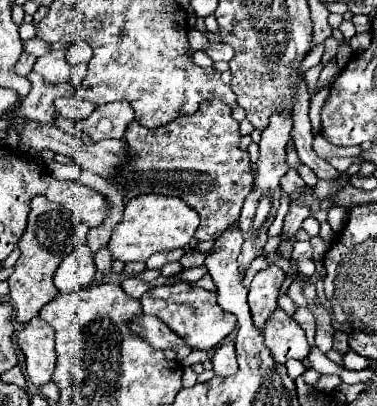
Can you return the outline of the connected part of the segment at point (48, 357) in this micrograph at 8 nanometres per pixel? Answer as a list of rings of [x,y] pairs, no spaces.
[[[38,316],[32,318],[16,336],[18,346],[26,356],[26,372],[36,388],[48,384],[56,366],[54,330]]]

